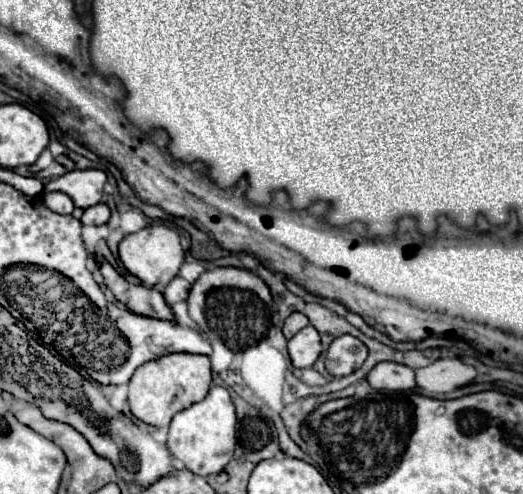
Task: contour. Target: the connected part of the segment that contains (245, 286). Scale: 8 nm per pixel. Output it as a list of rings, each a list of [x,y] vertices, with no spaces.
[[[214,268],[200,274],[188,296],[188,314],[210,340],[220,340],[232,352],[246,350],[266,338],[272,314],[272,294],[266,282],[250,270]]]

